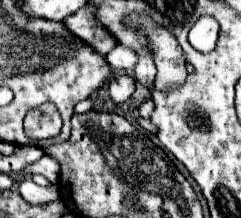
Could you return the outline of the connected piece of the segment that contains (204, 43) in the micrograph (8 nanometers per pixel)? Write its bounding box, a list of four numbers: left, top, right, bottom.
[188,17,218,53]

